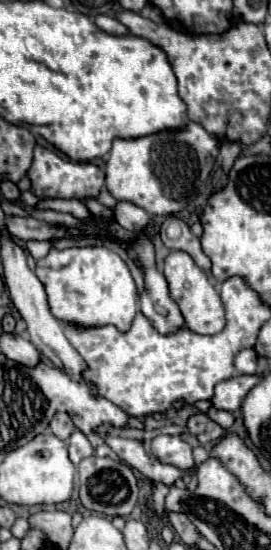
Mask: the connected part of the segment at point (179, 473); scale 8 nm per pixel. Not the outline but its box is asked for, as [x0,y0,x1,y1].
[105,437,191,485]

